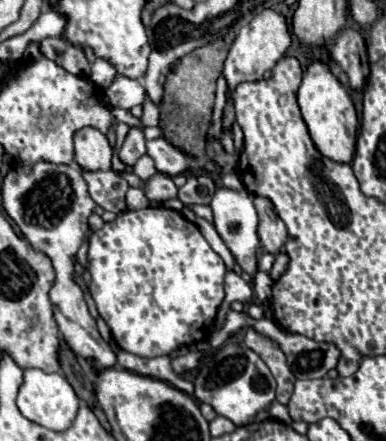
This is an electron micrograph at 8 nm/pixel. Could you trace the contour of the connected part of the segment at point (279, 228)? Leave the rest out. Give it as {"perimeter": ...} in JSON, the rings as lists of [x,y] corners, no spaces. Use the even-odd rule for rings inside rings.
{"perimeter":[[[257,196],[255,208],[259,216],[259,228],[257,228],[259,242],[269,254],[277,254],[285,244],[285,236],[287,236],[285,224],[281,224],[281,218],[273,212],[273,204],[269,204],[269,200]]]}

